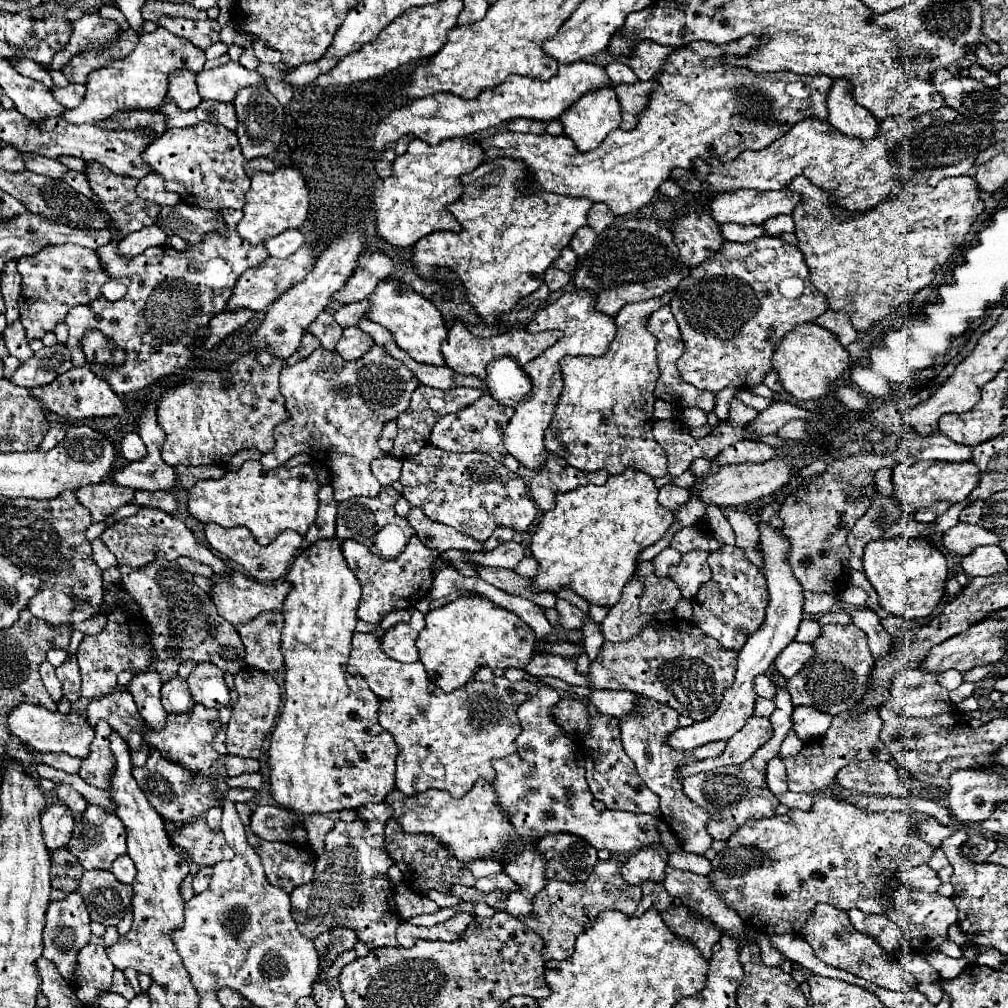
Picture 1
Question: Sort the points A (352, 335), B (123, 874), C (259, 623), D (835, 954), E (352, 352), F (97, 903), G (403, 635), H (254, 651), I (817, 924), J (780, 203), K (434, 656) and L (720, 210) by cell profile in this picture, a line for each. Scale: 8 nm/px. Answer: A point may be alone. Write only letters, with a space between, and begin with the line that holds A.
A E
B
C H
D I
F
G
J L
K

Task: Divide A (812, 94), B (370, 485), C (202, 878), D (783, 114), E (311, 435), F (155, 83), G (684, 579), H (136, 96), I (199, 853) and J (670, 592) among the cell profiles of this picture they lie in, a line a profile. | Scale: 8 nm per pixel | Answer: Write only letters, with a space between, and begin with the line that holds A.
A D
B E
C
F H
G
I
J

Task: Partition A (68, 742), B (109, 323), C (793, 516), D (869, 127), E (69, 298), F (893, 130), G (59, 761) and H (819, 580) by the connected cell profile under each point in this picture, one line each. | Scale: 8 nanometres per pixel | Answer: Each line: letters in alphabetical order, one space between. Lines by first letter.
A
B
C H
D
E
F
G

